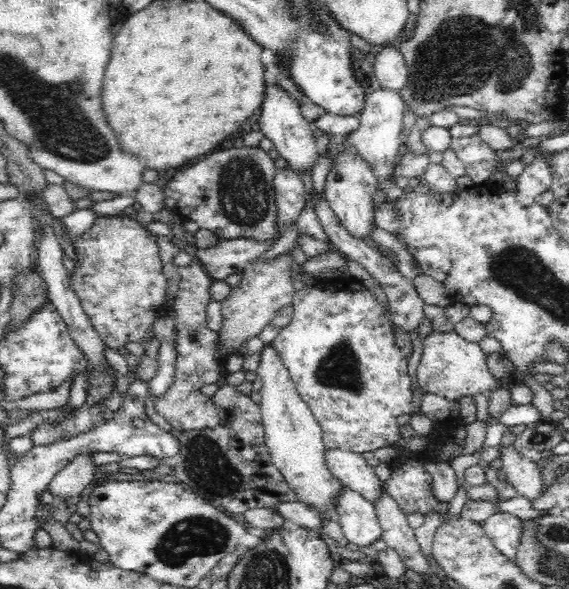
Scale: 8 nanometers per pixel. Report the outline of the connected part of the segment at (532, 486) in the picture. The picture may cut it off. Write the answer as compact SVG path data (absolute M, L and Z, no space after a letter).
M515 444L499 447L506 477L514 485L518 496L535 501L542 493L542 476L536 462L526 459Z

